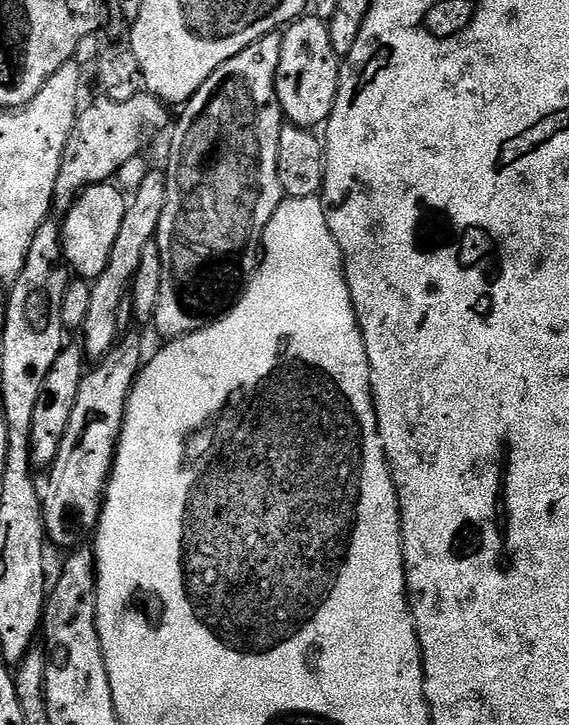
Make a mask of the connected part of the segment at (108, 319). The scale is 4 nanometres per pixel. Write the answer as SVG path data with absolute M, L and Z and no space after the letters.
M148 171L142 186L138 186L138 190L131 193L128 200L126 218L122 218L118 239L110 249L110 262L106 262L106 270L102 270L102 274L98 274L98 278L91 281L90 310L86 313L86 322L82 329L84 335L82 347L89 361L103 360L104 355L117 343L116 332L121 329L118 314L122 306L122 298L129 295L132 277L135 276L138 266L142 266L142 249L146 246L146 242L156 239L158 222L162 222L162 209L166 207L167 185L168 178L163 171Z

